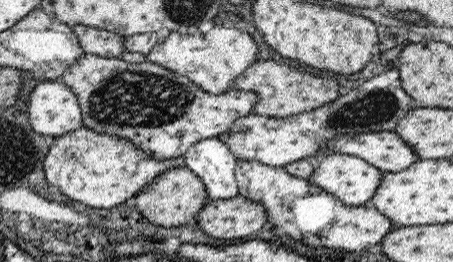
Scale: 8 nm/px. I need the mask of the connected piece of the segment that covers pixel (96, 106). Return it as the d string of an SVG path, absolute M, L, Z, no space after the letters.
M86 53L64 71L60 81L76 94L84 128L130 140L155 160L183 156L195 143L215 138L219 133L228 131L228 127L238 117L252 114L252 107L256 103L254 92L232 89L220 95L209 94L186 77L170 73L161 65L152 62L126 63L120 58L100 57Z

